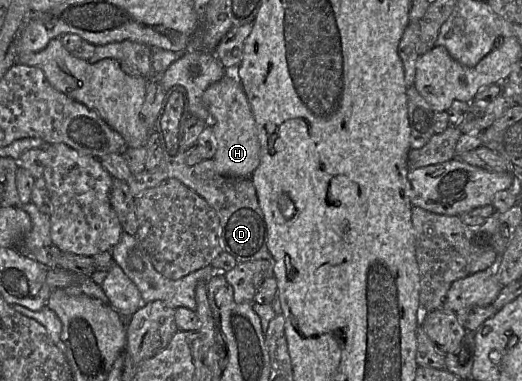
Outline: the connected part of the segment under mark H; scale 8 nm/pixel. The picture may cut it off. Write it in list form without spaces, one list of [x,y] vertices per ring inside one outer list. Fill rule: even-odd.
[[[225,74],[208,86],[202,95],[202,102],[211,115],[208,125],[212,127],[217,146],[212,158],[215,170],[225,176],[251,177],[260,164],[260,144],[254,115],[240,81]]]

